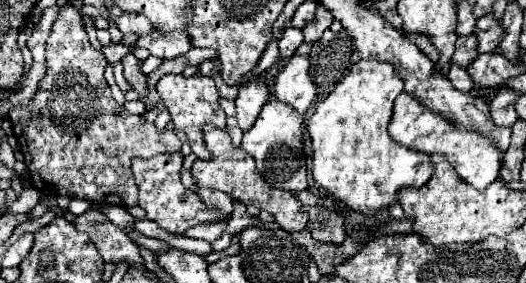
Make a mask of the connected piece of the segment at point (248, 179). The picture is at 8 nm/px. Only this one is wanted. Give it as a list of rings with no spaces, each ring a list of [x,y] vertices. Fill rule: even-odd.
[[[227,133],[227,149],[223,149],[223,153],[219,153],[219,155],[213,155],[209,161],[197,159],[191,167],[191,173],[197,179],[197,185],[201,185],[201,187],[219,189],[219,191],[227,193],[229,197],[243,201],[245,205],[257,205],[257,207],[261,207],[261,211],[271,211],[277,217],[277,223],[287,231],[301,231],[307,225],[309,217],[303,211],[303,205],[299,203],[295,193],[267,185],[263,175],[257,171],[253,157],[249,157],[249,153],[245,153],[241,147],[231,145],[229,133]]]

